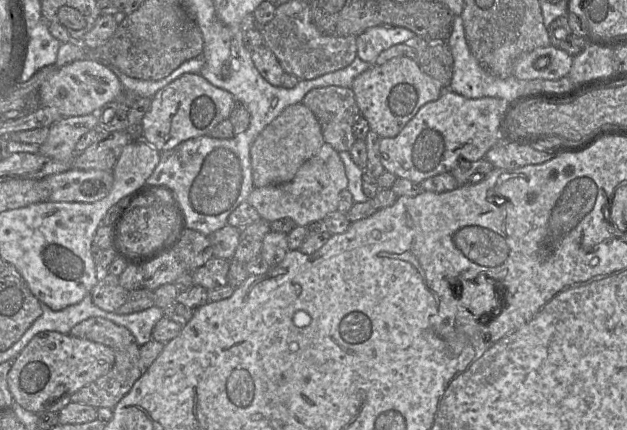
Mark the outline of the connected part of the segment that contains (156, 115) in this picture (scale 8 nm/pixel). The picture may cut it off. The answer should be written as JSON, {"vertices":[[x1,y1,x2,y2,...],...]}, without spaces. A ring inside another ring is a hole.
{"vertices":[[185,73,166,85,165,87,161,88,152,98,151,98,151,105,149,110,146,112,142,119,142,126,143,126,143,134,142,139,153,146,155,149,157,149,159,152,164,152,167,150,170,150,183,141,186,141,188,139,200,137,200,136,206,136,208,133,220,122,222,122,225,119,229,119,230,113,234,107,235,100,231,93,229,93,226,90,223,90,221,88,218,88,214,85,212,85,210,82,208,82,200,73]]}

